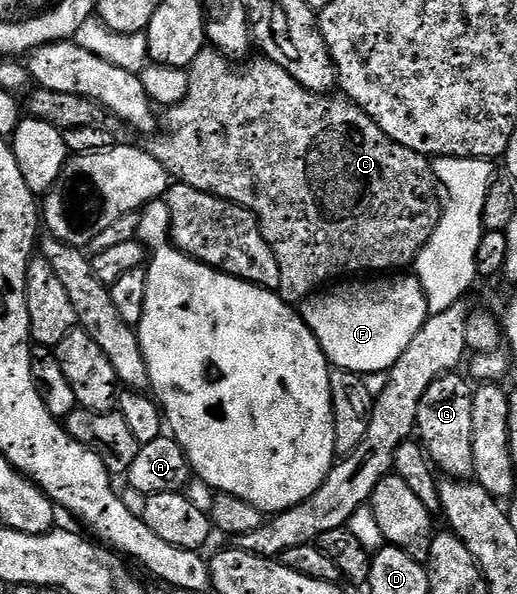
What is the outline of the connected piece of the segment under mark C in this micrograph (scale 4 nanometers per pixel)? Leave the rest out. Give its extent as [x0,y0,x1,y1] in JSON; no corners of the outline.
[146,46,442,305]

